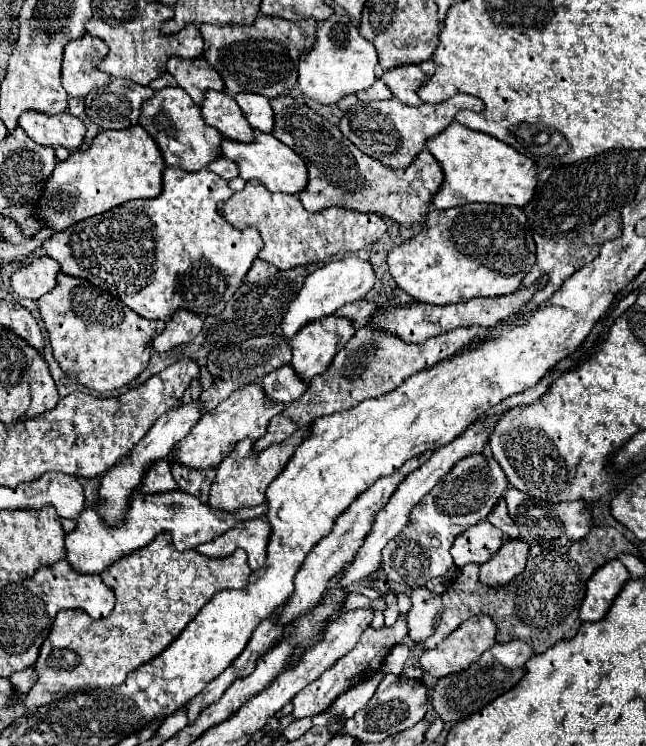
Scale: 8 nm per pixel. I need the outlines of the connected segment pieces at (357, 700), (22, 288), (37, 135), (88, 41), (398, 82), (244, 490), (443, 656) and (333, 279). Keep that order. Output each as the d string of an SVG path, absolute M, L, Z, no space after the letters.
M378 671L370 681L354 685L342 697L338 697L328 711L322 711L316 717L312 717L312 723L326 727L334 721L342 721L342 719L352 717L356 711L360 711L370 701L370 697L374 695L374 691L376 691L376 687L384 675L386 675L384 671Z
M38 257L32 259L28 265L22 265L16 269L16 273L10 277L10 285L16 295L22 299L40 299L56 285L56 273L60 271L60 265L50 257Z
M26 111L18 119L18 125L36 143L50 145L50 147L62 145L70 151L82 145L82 139L86 133L84 121L70 113L48 115L48 113L38 113L38 111Z
M92 35L70 41L64 47L62 87L70 97L86 97L90 91L112 81L112 77L108 73L102 73L96 65L96 57L102 59L104 55L106 43Z
M400 65L396 69L384 71L380 77L388 89L406 105L420 105L420 97L416 95L416 89L428 79L416 65Z
M310 427L298 429L298 433L294 433L294 437L288 437L286 441L272 445L270 449L264 449L262 453L252 453L252 441L246 441L246 439L238 441L234 451L216 469L216 479L214 479L214 485L210 489L208 505L212 509L228 511L228 513L238 513L246 507L262 505L266 501L264 499L266 487L280 475L280 471L286 467L288 459L296 451L296 447L308 437L308 429Z
M476 615L476 617L468 619L468 621L464 621L440 645L436 645L434 649L424 651L424 655L420 657L420 665L434 679L446 677L450 673L458 673L458 671L470 667L470 663L474 663L474 659L478 659L486 649L490 649L496 643L494 637L496 637L496 625L494 625L494 621L490 617L486 617L486 615Z
M344 257L340 261L332 261L320 269L316 269L314 273L310 273L304 281L304 287L300 289L298 297L292 301L290 309L286 311L286 315L282 317L280 323L280 337L290 341L298 329L302 329L306 323L312 323L316 319L322 319L326 315L332 315L338 307L362 299L372 287L374 287L374 271L370 267L368 261L356 259L356 257Z

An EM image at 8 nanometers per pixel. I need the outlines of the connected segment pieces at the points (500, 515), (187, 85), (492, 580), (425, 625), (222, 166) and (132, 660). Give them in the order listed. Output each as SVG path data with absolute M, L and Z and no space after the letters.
M500 499L500 501L496 503L496 509L492 509L488 521L490 521L492 525L496 525L498 529L502 529L506 537L520 537L516 523L514 523L514 521L510 519L510 515L508 515L506 501L504 501L504 499Z
M170 57L168 59L168 73L178 81L178 85L198 105L204 101L204 91L206 89L224 91L222 79L218 77L216 69L202 57L194 57L194 59Z
M506 539L504 545L490 557L490 561L480 565L480 579L486 585L506 585L518 575L526 565L528 549L522 539Z
M418 587L412 591L412 609L408 611L408 629L410 639L420 643L428 639L436 629L436 619L442 609L440 595L428 591L426 587Z
M218 157L208 165L208 169L226 181L230 181L238 176L238 167L226 157Z
M162 533L162 537L156 537L130 557L116 561L100 575L116 595L110 617L96 621L81 609L66 609L56 615L52 631L34 663L38 681L24 697L26 709L36 711L56 701L58 693L122 685L128 673L162 653L214 593L246 587L250 573L242 549L224 559L210 559L196 551L176 551L170 535Z

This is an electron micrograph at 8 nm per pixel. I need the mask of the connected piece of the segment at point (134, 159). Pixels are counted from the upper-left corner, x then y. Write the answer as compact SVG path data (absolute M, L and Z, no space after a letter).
M140 125L128 127L124 131L100 131L86 151L74 151L66 161L56 163L52 175L44 185L42 195L36 201L38 219L42 221L44 227L54 229L58 233L82 219L88 219L112 207L118 207L124 201L152 199L162 191L162 169L164 169L164 161L162 161L162 155L158 153L158 147Z

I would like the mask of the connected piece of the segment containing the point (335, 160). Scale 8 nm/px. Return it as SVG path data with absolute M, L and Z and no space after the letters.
M282 95L270 103L274 109L272 135L306 161L308 185L298 193L298 199L310 213L338 205L352 211L388 215L408 227L424 225L430 195L436 193L442 183L442 167L426 149L418 153L408 167L394 169L366 157L356 145L342 137L336 125L314 113L304 101Z

